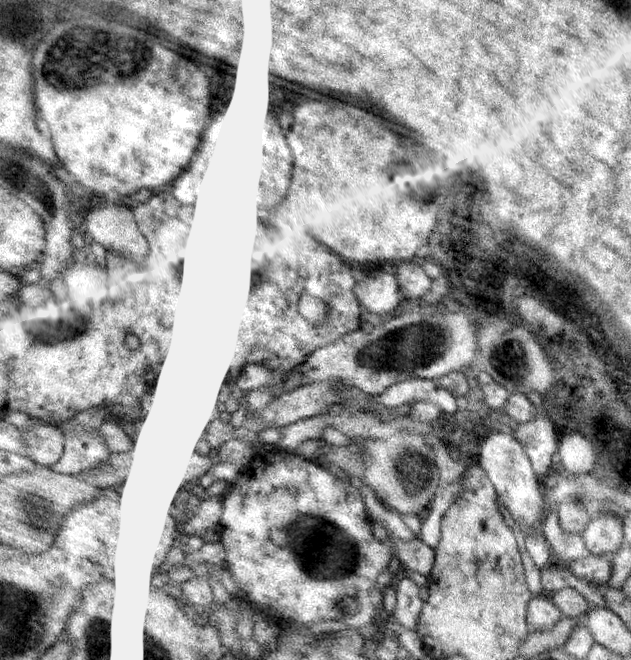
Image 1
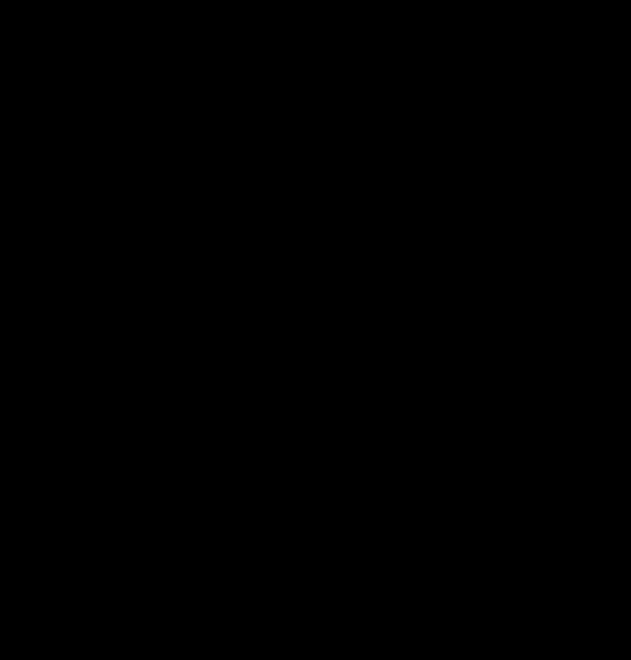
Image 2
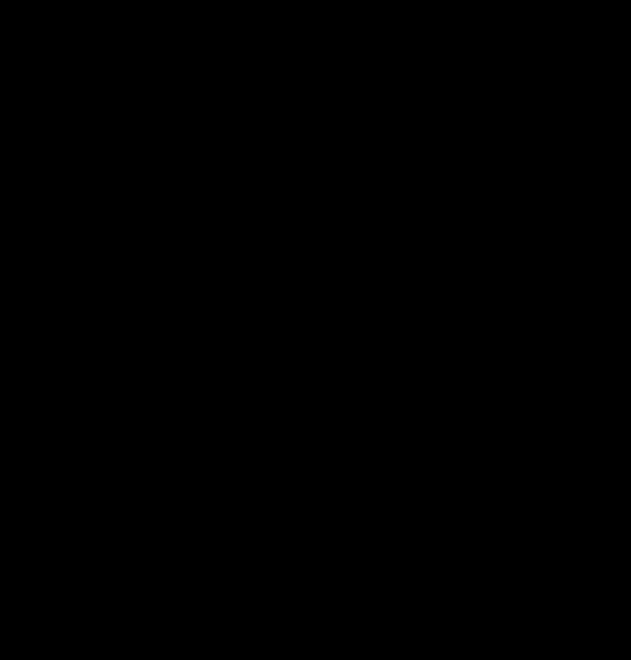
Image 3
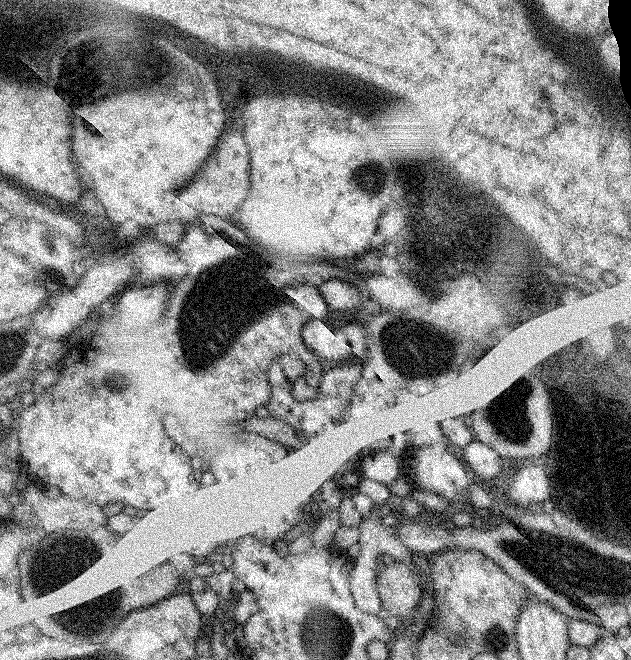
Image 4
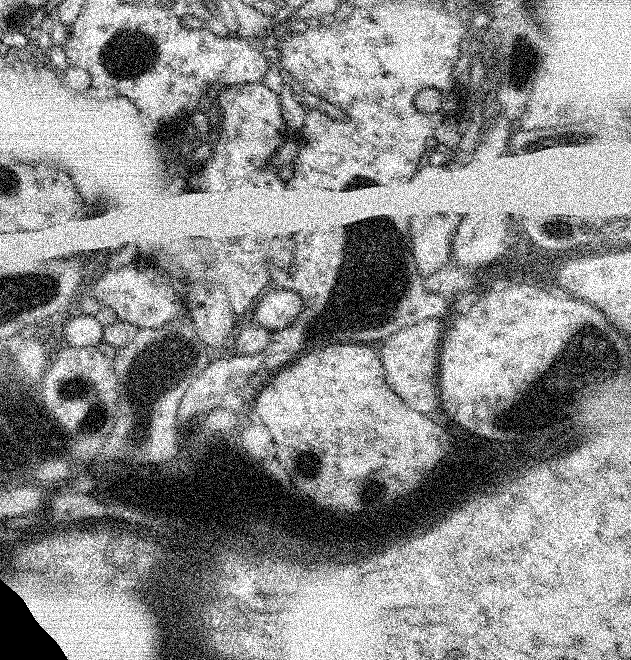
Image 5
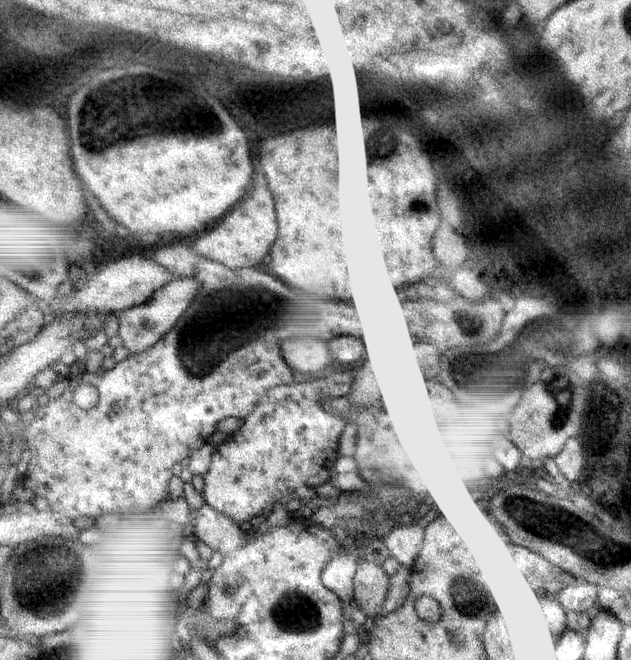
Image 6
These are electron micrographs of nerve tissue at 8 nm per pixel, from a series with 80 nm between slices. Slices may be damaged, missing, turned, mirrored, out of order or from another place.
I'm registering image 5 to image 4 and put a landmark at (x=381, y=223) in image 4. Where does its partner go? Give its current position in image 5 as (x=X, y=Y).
(x=266, y=426)

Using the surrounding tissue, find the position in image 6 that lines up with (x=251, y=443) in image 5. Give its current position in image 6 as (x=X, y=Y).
(x=450, y=254)

